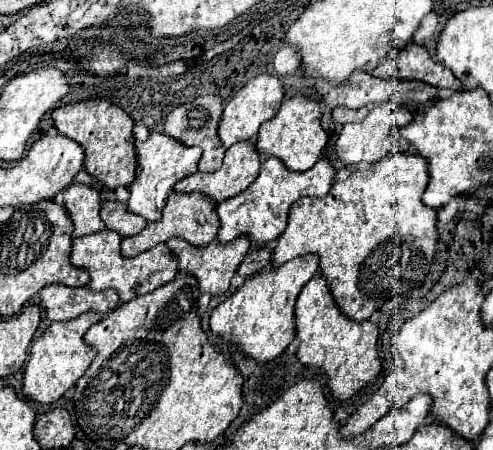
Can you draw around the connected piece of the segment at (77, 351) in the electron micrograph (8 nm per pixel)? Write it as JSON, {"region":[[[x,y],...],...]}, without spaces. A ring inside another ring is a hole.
{"region":[[[82,313],[70,321],[52,323],[42,337],[38,337],[30,349],[30,359],[24,369],[24,393],[40,403],[58,401],[90,367],[94,361],[94,347],[84,341],[84,333],[100,321],[100,313]]]}

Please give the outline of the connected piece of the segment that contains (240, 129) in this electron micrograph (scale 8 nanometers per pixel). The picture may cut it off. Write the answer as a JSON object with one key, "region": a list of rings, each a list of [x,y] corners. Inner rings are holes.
{"region":[[[260,73],[256,77],[252,77],[232,99],[230,103],[224,107],[224,115],[220,119],[220,127],[218,127],[218,135],[222,139],[224,147],[232,147],[238,141],[248,141],[254,139],[258,135],[258,129],[264,121],[272,119],[284,99],[284,85],[276,75],[270,73]]]}

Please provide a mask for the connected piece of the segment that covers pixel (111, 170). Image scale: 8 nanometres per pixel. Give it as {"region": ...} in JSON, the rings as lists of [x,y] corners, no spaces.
{"region":[[[86,99],[78,103],[68,103],[52,113],[56,129],[74,139],[84,147],[86,153],[86,171],[94,177],[98,177],[106,187],[116,189],[120,185],[130,185],[136,177],[138,157],[134,151],[134,121],[132,117],[118,105],[106,101],[106,99]]]}

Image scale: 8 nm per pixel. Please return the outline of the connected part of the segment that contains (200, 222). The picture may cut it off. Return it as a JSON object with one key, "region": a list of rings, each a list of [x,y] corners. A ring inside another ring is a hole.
{"region":[[[170,193],[166,207],[164,207],[164,215],[160,221],[148,223],[138,235],[130,237],[130,239],[122,239],[122,255],[124,257],[134,257],[158,243],[166,243],[170,237],[182,237],[186,241],[190,241],[192,245],[208,245],[210,241],[216,238],[219,219],[216,215],[216,203],[204,195],[204,193]]]}

